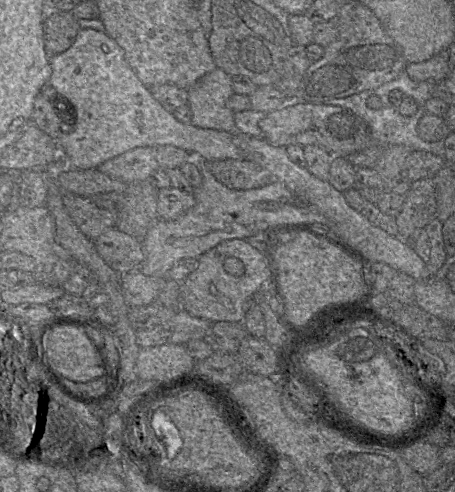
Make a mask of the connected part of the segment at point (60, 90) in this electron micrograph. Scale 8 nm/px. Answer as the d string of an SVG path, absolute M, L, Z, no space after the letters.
M81 28L74 43L66 51L50 58L52 75L49 84L57 94L74 105L70 126L61 126L57 145L67 165L77 170L98 169L104 162L138 147L174 146L190 153L198 161L217 161L243 157L233 134L215 129L184 124L168 112L137 77L125 58L124 50L106 32Z

